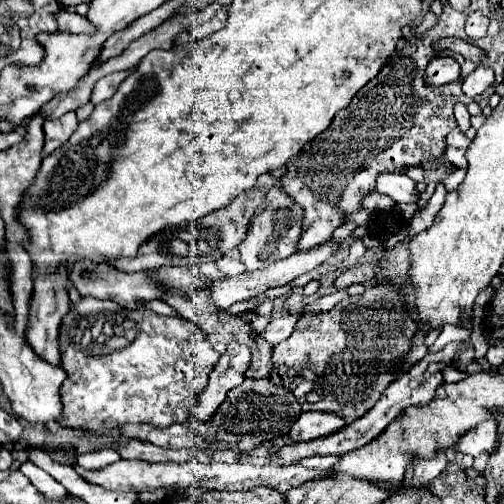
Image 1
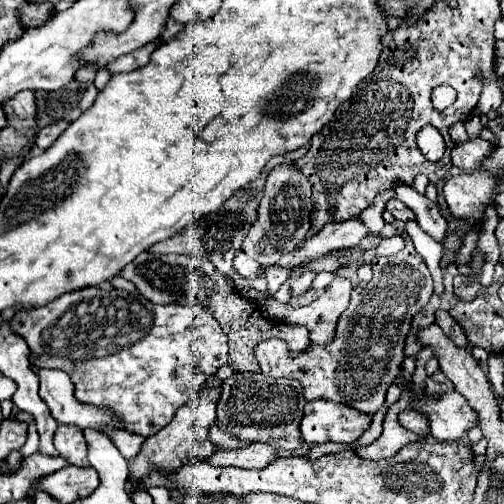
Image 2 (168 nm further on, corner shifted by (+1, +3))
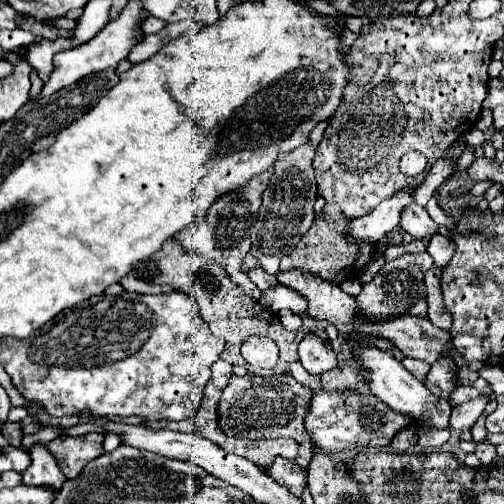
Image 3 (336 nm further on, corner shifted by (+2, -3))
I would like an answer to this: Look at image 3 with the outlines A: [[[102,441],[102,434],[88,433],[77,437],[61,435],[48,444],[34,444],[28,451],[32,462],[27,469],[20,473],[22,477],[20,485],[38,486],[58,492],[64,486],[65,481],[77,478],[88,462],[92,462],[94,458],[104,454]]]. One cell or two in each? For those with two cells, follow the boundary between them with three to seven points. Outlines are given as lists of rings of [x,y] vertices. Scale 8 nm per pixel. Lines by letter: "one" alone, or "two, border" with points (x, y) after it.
A: two, border (44, 444), (44, 448), (53, 457), (57, 467), (68, 478)

